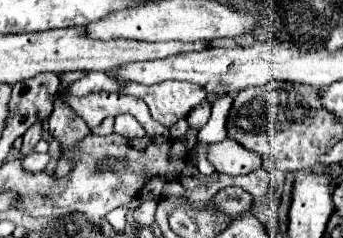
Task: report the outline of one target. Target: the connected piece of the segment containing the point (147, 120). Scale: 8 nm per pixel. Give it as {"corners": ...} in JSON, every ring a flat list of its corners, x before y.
{"corners":[[89,93,87,97,63,97,71,103,73,111,85,119,89,127,97,127,105,117,115,117,119,113,131,113,147,131,147,135,155,139,169,139,169,129,161,127,149,115,147,105,137,97,115,95,115,93]]}

